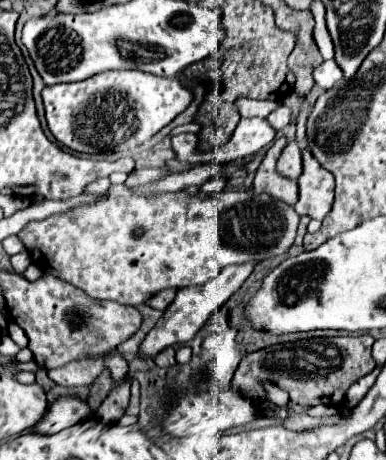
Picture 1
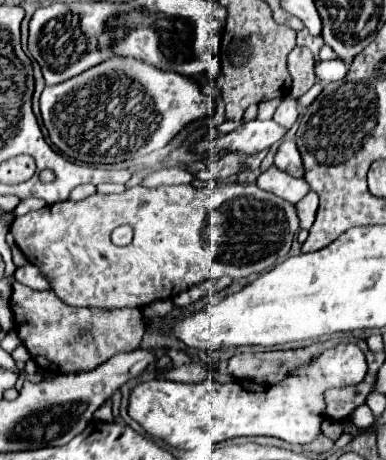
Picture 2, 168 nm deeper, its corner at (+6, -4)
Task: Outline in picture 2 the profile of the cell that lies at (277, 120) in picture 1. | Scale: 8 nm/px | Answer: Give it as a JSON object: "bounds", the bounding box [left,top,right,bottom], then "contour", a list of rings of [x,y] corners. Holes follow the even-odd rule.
{"bounds":[273,96,299,128],"contour":[[[285,96],[285,98],[281,100],[281,104],[277,106],[273,120],[275,120],[277,124],[285,126],[285,128],[291,128],[291,126],[295,124],[297,116],[299,116],[299,106],[297,106],[297,100],[295,100],[293,96]]]}

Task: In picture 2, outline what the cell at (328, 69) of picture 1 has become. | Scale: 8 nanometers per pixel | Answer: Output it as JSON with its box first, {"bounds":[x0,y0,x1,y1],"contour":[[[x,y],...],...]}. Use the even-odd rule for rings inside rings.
{"bounds":[315,60,349,84],"contour":[[[331,60],[331,62],[319,62],[315,66],[315,76],[317,80],[321,80],[323,84],[329,84],[329,82],[335,82],[335,80],[343,80],[345,74],[347,74],[349,66],[347,62],[341,62],[341,60]]]}

